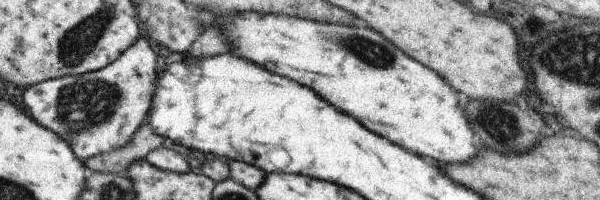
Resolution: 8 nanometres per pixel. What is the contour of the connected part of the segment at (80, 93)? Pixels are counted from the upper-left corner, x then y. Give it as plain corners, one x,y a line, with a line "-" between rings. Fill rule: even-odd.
141,36
116,62
99,71
68,75
35,84
22,91
30,115
44,128
60,134
85,161
114,150
122,150
148,122
158,80
158,51

